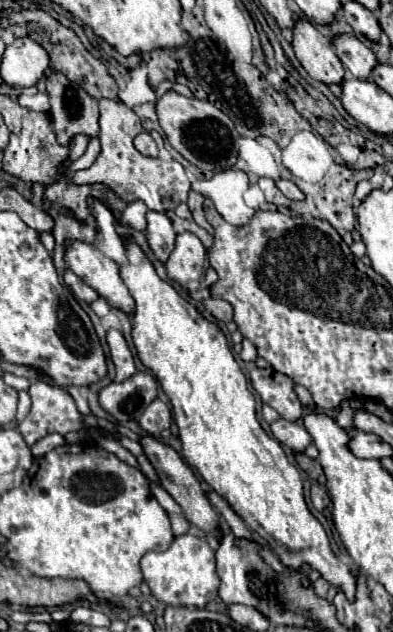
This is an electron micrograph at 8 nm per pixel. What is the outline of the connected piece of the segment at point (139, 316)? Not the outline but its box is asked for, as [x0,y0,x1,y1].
[119,235,355,601]

